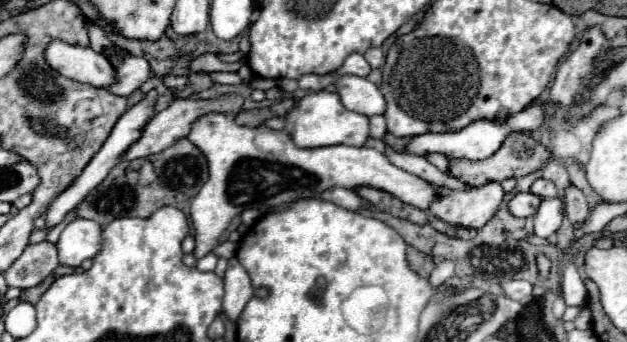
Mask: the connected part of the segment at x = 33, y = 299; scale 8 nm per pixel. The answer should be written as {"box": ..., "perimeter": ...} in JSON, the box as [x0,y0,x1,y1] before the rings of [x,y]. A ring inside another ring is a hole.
{"box":[19,276,55,304],"perimeter":[[[49,276],[49,278],[45,278],[41,284],[23,290],[21,296],[19,296],[19,300],[21,300],[21,302],[29,302],[29,304],[37,304],[37,300],[41,298],[41,294],[49,288],[49,284],[51,284],[53,280],[55,280],[55,276]]]}

